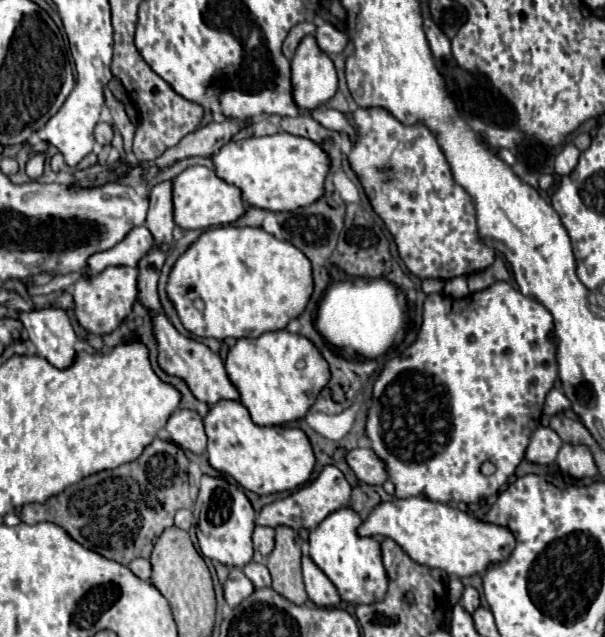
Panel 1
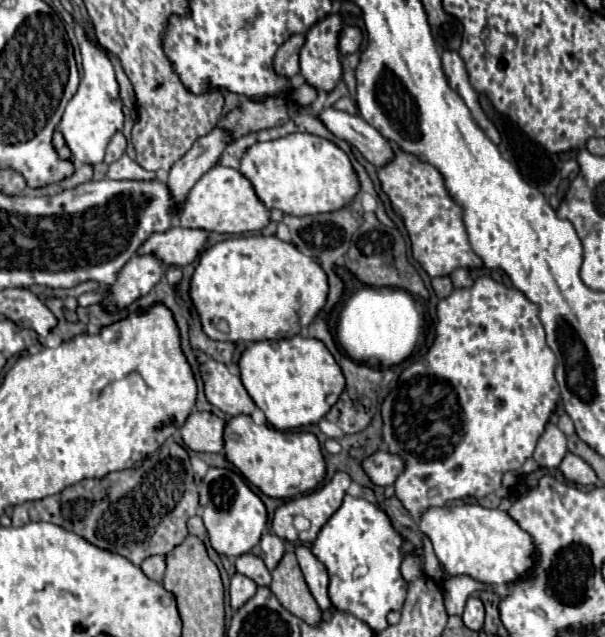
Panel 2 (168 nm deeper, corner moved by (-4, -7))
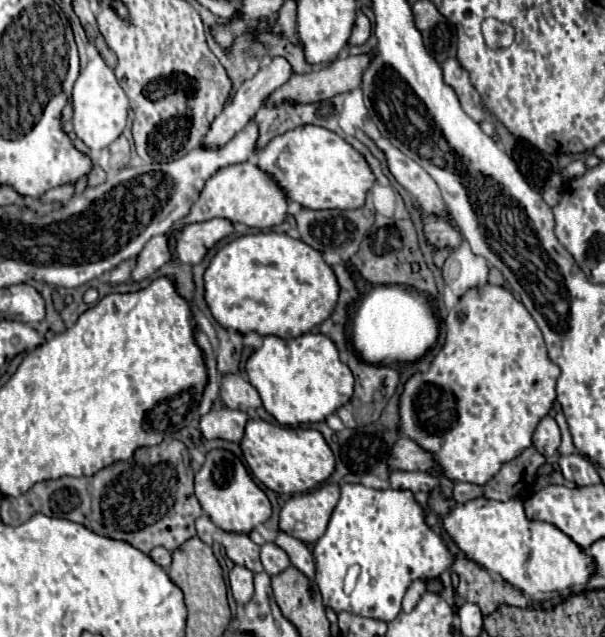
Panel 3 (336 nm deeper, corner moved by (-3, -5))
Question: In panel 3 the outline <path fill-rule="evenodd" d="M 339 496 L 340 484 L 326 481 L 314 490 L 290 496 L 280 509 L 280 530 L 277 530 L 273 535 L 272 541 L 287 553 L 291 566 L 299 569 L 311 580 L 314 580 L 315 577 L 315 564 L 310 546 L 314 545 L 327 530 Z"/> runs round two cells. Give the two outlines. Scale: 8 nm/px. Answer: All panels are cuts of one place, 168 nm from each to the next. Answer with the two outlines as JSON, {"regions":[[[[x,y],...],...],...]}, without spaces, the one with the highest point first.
{"regions":[[[[326,481],[306,493],[290,496],[280,509],[280,531],[314,545],[327,530],[340,496],[340,484]]],[[[280,530],[273,535],[272,541],[287,553],[292,567],[299,569],[309,579],[314,580],[315,564],[310,545]]]]}

